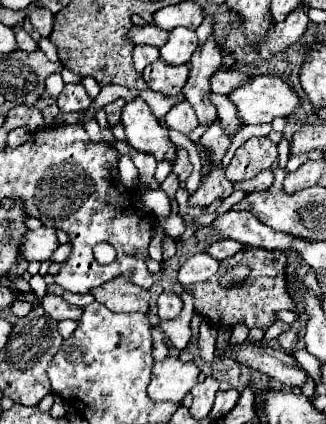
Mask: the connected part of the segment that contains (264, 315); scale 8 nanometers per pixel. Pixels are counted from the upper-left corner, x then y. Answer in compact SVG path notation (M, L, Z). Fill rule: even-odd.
M246 246L244 252L238 252L236 256L230 256L220 262L220 270L212 280L184 286L184 290L194 298L194 310L200 312L206 320L210 320L214 326L234 326L236 322L244 322L248 328L270 328L270 324L276 320L276 312L280 310L294 310L294 300L286 290L286 256L280 250L266 250L266 248L250 248ZM238 262L248 262L250 266L250 278L240 288L220 288L218 278L232 268Z

